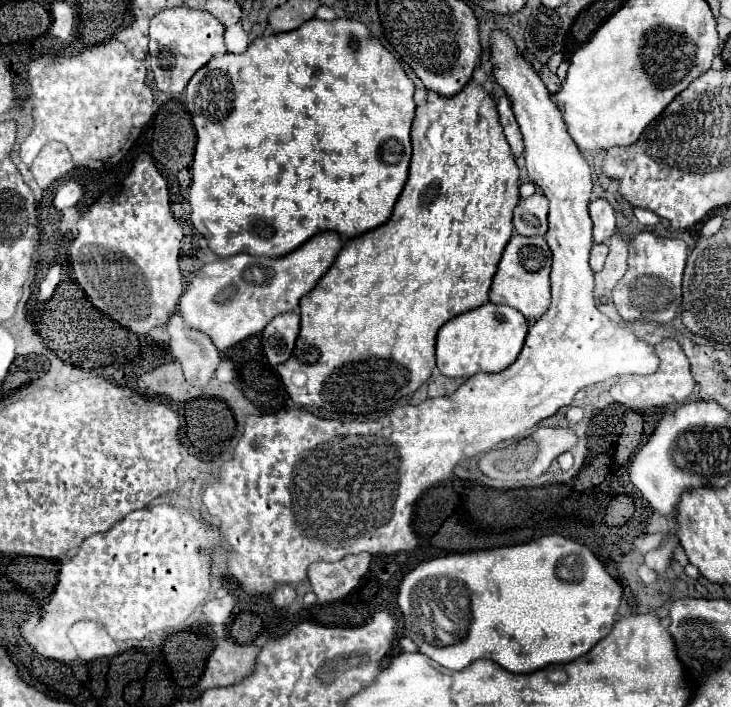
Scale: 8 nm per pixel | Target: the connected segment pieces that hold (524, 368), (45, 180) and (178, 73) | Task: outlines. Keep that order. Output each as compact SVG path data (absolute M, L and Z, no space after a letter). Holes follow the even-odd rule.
M495 32L491 36L491 42L493 42L493 48L491 48L491 60L495 64L495 78L497 82L503 86L505 94L509 96L511 104L513 104L513 112L515 112L515 118L519 122L519 128L521 128L521 134L523 134L523 144L525 144L525 160L527 160L527 172L529 172L529 178L541 188L541 192L547 196L549 200L549 230L545 234L545 240L553 252L553 268L551 268L551 294L553 294L553 302L549 306L549 310L545 312L543 318L539 318L531 328L529 328L529 334L525 338L525 346L519 354L519 358L515 360L515 364L511 364L511 368L503 370L503 372L497 372L497 374L475 374L471 378L467 378L455 392L453 396L437 396L437 398L429 398L417 406L401 406L401 408L395 408L387 413L387 416L379 418L379 420L373 420L373 422L339 422L339 420L325 420L325 418L319 418L319 416L313 416L311 412L307 412L306 409L295 407L295 408L282 408L274 414L263 414L263 416L247 416L247 422L245 422L245 432L235 448L235 454L229 462L223 462L219 466L219 476L213 484L207 486L205 494L203 494L203 504L209 512L209 516L213 520L219 520L219 532L223 536L223 540L227 540L227 556L225 556L225 562L227 562L227 568L231 572L231 576L239 582L239 586L247 592L247 594L269 594L273 592L277 586L283 586L283 584L301 584L305 578L307 578L307 568L309 564L313 562L337 562L341 558L345 558L347 554L361 554L361 552L369 552L369 554L383 554L383 556L391 556L391 554L397 554L397 552L411 552L419 546L419 536L415 534L413 530L413 514L415 514L415 504L417 500L421 498L421 494L447 480L455 466L459 466L461 460L465 458L473 458L477 454L485 454L489 450L495 450L499 448L499 444L507 442L507 440L513 440L513 438L521 438L525 436L537 422L541 422L543 418L549 418L553 416L559 408L563 406L569 406L575 398L575 394L589 386L589 384L595 384L595 382L603 382L607 380L609 374L583 374L579 376L579 372L607 372L607 370L623 370L623 374L651 374L655 372L659 360L653 352L653 346L649 346L647 342L641 342L639 338L635 338L627 328L621 328L619 324L615 324L613 320L609 320L605 314L599 312L599 308L595 306L595 298L593 298L593 270L589 266L589 252L591 252L591 246L593 246L593 238L591 238L591 218L589 218L589 196L591 196L591 170L589 170L589 164L587 160L581 156L581 152L575 148L575 142L571 140L565 124L563 124L563 118L561 118L561 112L559 108L555 106L555 102L551 100L551 94L549 90L545 88L545 84L541 82L541 78L537 76L537 72L529 66L529 62L525 62L519 54L517 54L517 48L513 44L513 40L505 34L505 32ZM571 380L581 380L581 386L571 386Z
M49 142L41 148L39 156L29 166L35 182L41 188L47 188L53 180L61 178L73 168L71 154L67 152L67 146L61 142Z
M167 8L151 20L149 28L149 60L155 74L155 84L161 92L183 92L187 80L217 54L225 52L225 26L203 10Z

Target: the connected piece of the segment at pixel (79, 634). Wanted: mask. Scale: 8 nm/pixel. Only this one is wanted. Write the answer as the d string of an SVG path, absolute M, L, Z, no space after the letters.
M81 620L71 626L69 638L77 648L77 654L81 660L97 660L97 658L109 658L119 652L115 640L107 634L107 630L91 620Z

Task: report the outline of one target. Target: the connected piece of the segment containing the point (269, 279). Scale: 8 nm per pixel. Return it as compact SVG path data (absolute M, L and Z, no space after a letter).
M325 230L309 238L297 250L279 256L251 256L235 254L205 264L181 296L177 310L183 314L187 326L207 332L219 350L227 350L243 338L261 332L273 316L293 312L303 294L309 294L335 262L343 238L337 232Z

